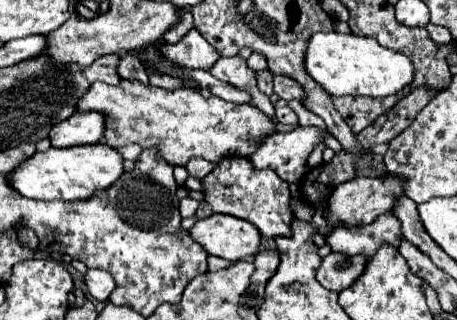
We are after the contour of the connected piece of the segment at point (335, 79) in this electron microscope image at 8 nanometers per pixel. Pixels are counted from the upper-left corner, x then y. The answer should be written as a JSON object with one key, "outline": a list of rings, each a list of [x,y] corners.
{"outline":[[[336,31],[316,33],[308,41],[306,71],[332,97],[342,97],[342,95],[386,97],[400,93],[404,87],[412,85],[414,81],[414,65],[404,53],[382,47],[372,37],[360,37],[354,33],[342,35]]]}

